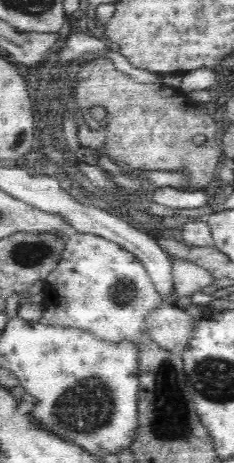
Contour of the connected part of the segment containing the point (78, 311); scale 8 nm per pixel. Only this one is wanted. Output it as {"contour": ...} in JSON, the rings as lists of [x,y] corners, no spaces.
{"contour":[[[76,232],[70,234],[62,255],[58,267],[44,281],[40,298],[44,307],[42,318],[39,320],[41,323],[82,328],[110,343],[132,340],[136,335],[143,333],[148,313],[160,306],[163,300],[140,260],[119,244],[102,236]]]}

